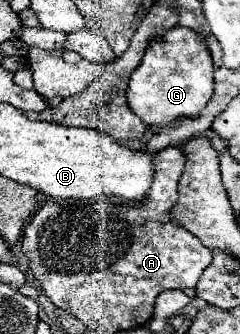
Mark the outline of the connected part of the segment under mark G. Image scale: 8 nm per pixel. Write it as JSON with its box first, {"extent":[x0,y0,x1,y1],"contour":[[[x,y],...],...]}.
{"extent":[127,26,213,128],"contour":[[[175,26],[153,40],[127,86],[129,108],[147,124],[165,128],[181,116],[195,118],[213,96],[213,60],[191,28]]]}

